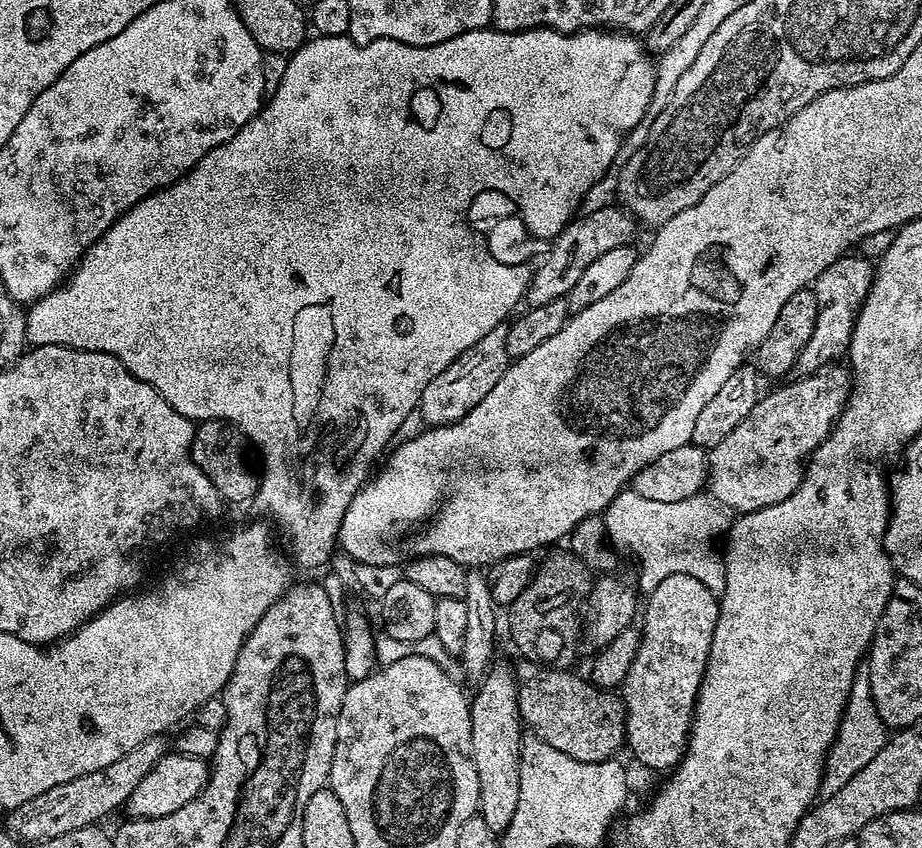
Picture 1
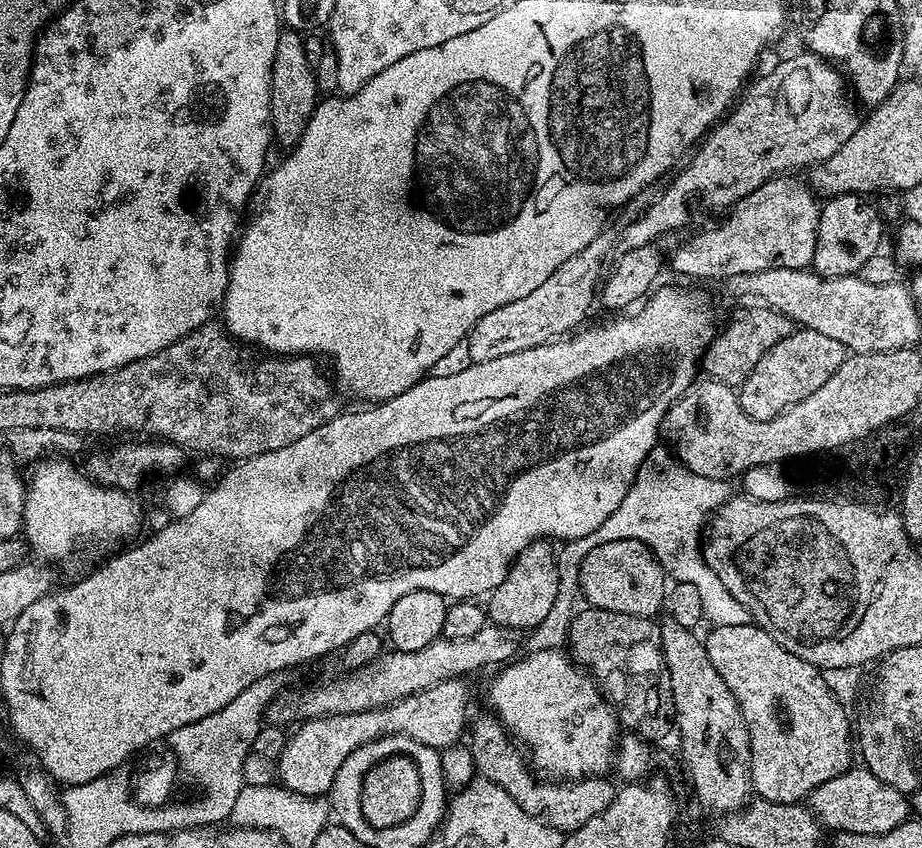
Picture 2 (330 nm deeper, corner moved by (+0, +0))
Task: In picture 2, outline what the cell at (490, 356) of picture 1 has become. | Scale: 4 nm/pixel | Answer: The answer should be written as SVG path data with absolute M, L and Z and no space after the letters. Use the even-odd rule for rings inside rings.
M607 234L594 237L590 246L574 254L574 258L566 258L566 262L562 262L562 266L558 266L558 270L554 270L554 274L550 274L538 290L526 294L526 298L506 302L506 306L498 306L498 310L490 310L490 314L478 318L466 337L467 359L474 364L490 362L506 354L518 354L534 346L551 344L553 340L567 337L573 330L579 329L592 308L592 300L594 304L597 299L598 283L605 271L612 244L614 248L613 237L611 240Z

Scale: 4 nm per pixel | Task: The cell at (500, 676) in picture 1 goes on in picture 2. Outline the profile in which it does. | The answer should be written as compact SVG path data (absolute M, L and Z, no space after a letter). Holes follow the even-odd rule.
M541 538L526 545L516 556L506 578L487 597L486 616L491 623L517 630L531 630L540 625L546 614L550 614L550 606L554 606L560 585L554 548L551 546L547 539Z

